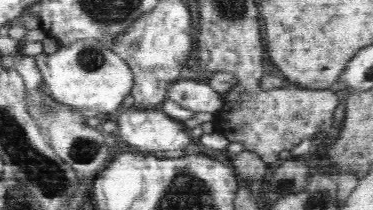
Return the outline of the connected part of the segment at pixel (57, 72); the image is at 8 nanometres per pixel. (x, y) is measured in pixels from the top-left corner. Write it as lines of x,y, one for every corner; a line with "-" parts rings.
99,37
83,38
69,44
61,43
56,52
41,52
34,59
37,71
52,97
79,110
86,108
99,113
113,112
121,107
123,98
132,91
133,70
125,59
113,52

